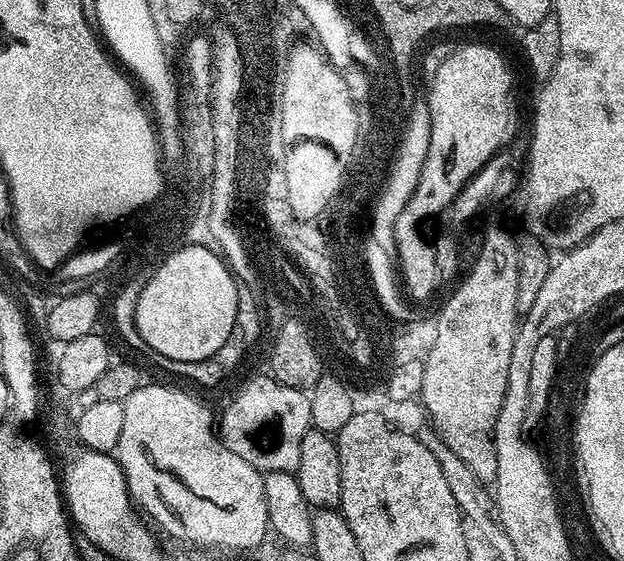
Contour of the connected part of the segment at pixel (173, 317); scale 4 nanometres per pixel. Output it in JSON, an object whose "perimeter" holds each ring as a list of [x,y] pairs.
{"perimeter":[[[181,245],[179,248],[173,250],[171,254],[164,255],[153,270],[156,271],[149,276],[148,283],[145,281],[143,285],[141,285],[140,295],[136,301],[136,328],[152,354],[161,354],[162,357],[169,358],[170,361],[176,362],[176,364],[183,364],[185,362],[204,361],[211,357],[212,354],[218,352],[223,346],[229,345],[230,339],[228,339],[228,337],[230,337],[231,334],[234,334],[234,331],[237,329],[238,288],[235,287],[235,282],[231,278],[228,263],[215,249],[209,248],[207,245]]]}

